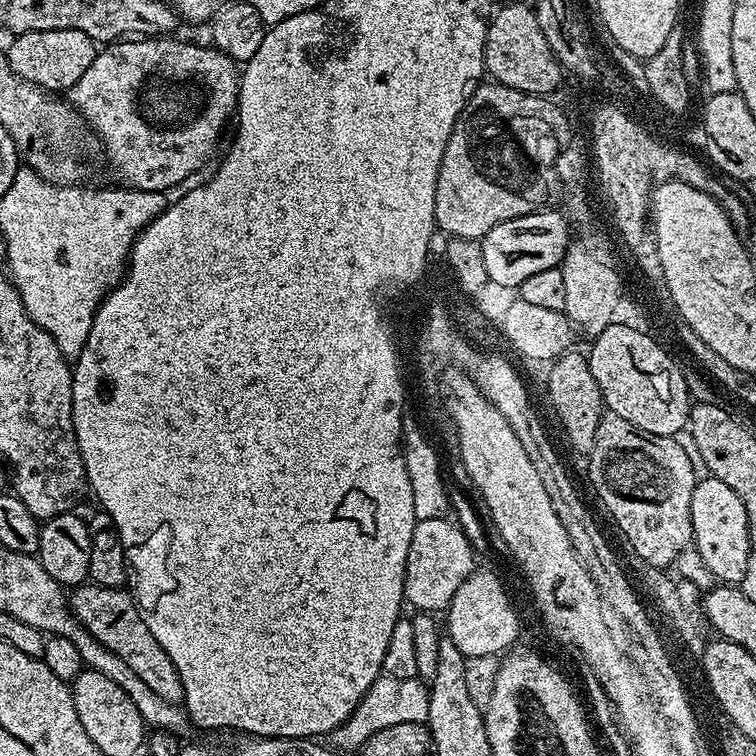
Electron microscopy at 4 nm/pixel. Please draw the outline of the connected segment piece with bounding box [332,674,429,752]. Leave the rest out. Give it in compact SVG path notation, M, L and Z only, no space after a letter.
M381 675L371 684L370 690L360 699L347 720L339 725L332 733L333 743L341 751L357 751L367 738L376 734L378 730L388 726L396 726L403 722L425 723L429 714L428 688L419 679L398 679Z

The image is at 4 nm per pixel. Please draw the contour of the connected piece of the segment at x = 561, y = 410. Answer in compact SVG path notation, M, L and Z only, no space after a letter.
M569 350L563 356L551 361L548 372L548 400L564 427L564 436L568 444L576 452L587 454L592 451L594 438L598 434L600 417L605 415L602 390L598 390L598 382L594 382L594 374L590 374L587 355Z

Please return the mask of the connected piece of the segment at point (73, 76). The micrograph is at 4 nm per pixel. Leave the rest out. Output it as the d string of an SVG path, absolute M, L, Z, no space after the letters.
M42 30L15 37L6 48L10 70L26 82L36 84L49 94L64 94L86 74L90 62L98 51L97 41L90 39L82 30Z

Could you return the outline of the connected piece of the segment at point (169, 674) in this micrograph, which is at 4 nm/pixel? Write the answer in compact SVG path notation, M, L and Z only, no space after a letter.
M85 582L71 593L70 607L80 625L98 638L106 650L114 650L114 654L118 654L118 658L122 658L122 662L126 662L126 666L130 666L130 670L134 670L134 674L138 674L138 678L142 678L158 698L166 698L166 702L171 704L183 701L182 678L178 678L178 670L166 650L158 646L158 638L150 634L150 626L146 626L140 609L132 600L131 591Z

